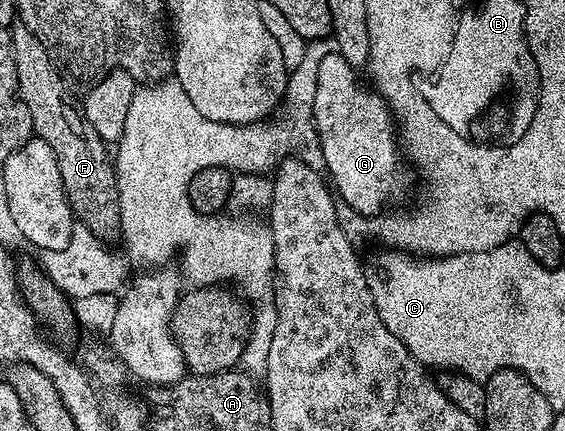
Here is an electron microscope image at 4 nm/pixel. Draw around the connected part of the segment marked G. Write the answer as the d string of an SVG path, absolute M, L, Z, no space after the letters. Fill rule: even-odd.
M340 53L325 56L319 64L313 119L320 117L320 126L316 129L318 135L324 133L323 168L338 190L339 200L361 217L374 217L395 206L392 204L396 196L404 189L405 162L391 109L375 88L360 82L356 73L359 73L357 66L346 63Z

